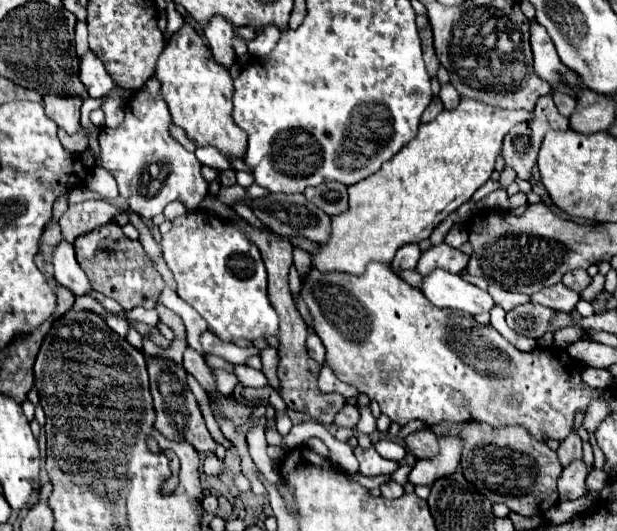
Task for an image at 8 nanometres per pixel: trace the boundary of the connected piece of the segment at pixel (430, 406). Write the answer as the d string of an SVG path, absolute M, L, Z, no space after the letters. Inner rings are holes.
M370 262L364 270L364 274L360 276L352 276L346 272L320 272L318 268L310 268L308 276L302 280L302 298L310 310L312 316L312 330L320 336L324 348L326 348L326 366L332 368L332 372L346 384L352 384L358 392L366 394L370 400L376 400L382 408L382 414L390 416L390 420L400 422L400 424L408 424L410 420L424 420L430 426L436 422L470 422L470 420L478 420L478 422L486 422L494 428L498 426L524 426L532 432L534 438L544 440L544 438L554 438L554 440L564 440L572 428L574 428L574 414L576 410L586 410L588 402L598 394L596 388L590 388L588 384L582 382L580 378L580 370L584 368L584 364L580 362L578 368L578 360L574 360L566 350L562 352L560 348L536 348L532 352L520 352L518 348L514 348L506 338L502 338L492 326L480 326L472 316L464 314L464 312L456 312L456 310L448 310L448 308L436 308L432 302L426 300L426 296L418 290L412 288L410 284L406 284L396 272L390 270L390 266L380 264L380 262Z

